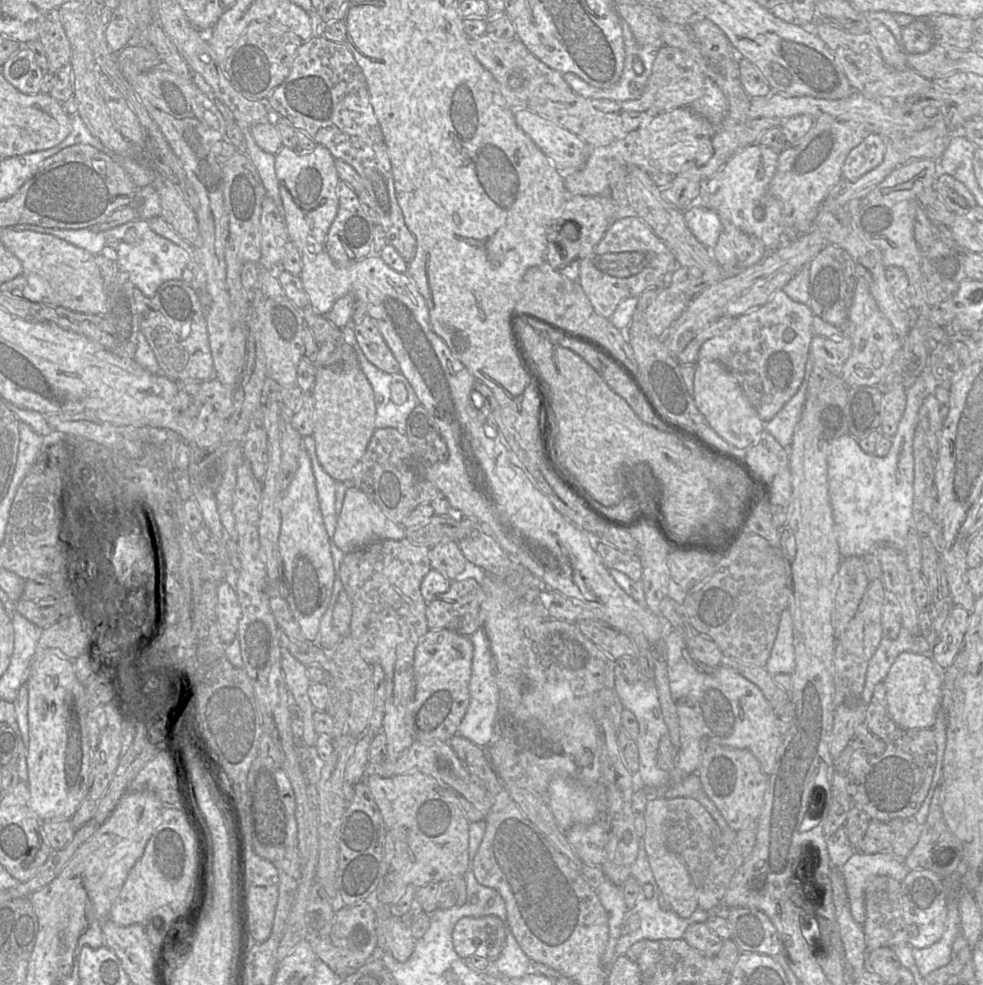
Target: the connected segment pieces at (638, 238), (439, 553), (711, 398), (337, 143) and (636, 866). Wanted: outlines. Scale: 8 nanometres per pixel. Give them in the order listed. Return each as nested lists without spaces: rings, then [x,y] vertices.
[[[630,212],[621,213],[612,221],[592,252],[582,261],[577,281],[594,310],[609,319],[622,300],[639,297],[654,286],[665,285],[677,266],[672,251],[642,220]]]
[[[444,541],[429,548],[429,559],[432,569],[454,581],[463,573],[466,559],[456,541]]]
[[[698,360],[695,364],[693,399],[709,425],[739,451],[745,451],[765,430],[765,422],[751,405],[735,376],[714,360]]]
[[[323,36],[304,41],[297,50],[288,77],[270,93],[265,102],[270,109],[285,117],[295,130],[302,130],[317,144],[326,147],[335,159],[341,159],[355,169],[373,202],[377,222],[384,229],[388,243],[406,262],[410,262],[416,252],[416,238],[408,229],[397,201],[390,157],[370,102],[365,76],[346,45],[329,41]]]
[[[640,840],[637,858],[631,867],[631,875],[635,877],[639,883],[640,890],[636,899],[635,906],[625,914],[622,922],[622,934],[616,944],[613,961],[625,955],[627,950],[640,940],[662,940],[662,939],[681,939],[688,926],[696,922],[706,922],[708,917],[718,915],[726,918],[727,908],[722,902],[710,910],[702,910],[697,908],[689,918],[682,918],[674,911],[664,911],[658,903],[658,896],[661,891],[656,884],[653,872],[651,870],[648,856],[643,847],[643,841]]]

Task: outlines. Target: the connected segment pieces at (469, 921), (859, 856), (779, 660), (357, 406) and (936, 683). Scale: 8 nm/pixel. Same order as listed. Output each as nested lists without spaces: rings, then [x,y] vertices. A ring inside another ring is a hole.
[[[488,915],[461,918],[453,929],[452,939],[455,951],[463,960],[477,954],[494,962],[505,947],[506,935],[506,924]]]
[[[855,851],[840,871],[844,878],[851,914],[857,923],[863,924],[864,893],[868,880],[874,876],[888,876],[901,883],[910,870],[903,860],[891,852],[863,854]]]
[[[786,608],[781,613],[777,636],[764,667],[770,675],[791,675],[795,667],[793,642],[792,616],[790,610]]]
[[[339,365],[316,369],[314,385],[314,429],[316,455],[325,472],[338,482],[351,483],[354,468],[363,457],[370,438],[375,431],[376,406],[371,384],[360,367],[341,368]]]
[[[904,652],[896,658],[883,684],[888,713],[898,727],[905,730],[932,729],[939,710],[942,672],[929,655]]]

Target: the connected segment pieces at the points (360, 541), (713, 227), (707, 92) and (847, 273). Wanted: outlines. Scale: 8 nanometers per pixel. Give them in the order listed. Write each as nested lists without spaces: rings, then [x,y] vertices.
[[[354,486],[346,490],[342,509],[337,515],[334,533],[335,544],[344,554],[375,542],[383,540],[398,541],[404,538],[405,528],[391,521],[368,495]]]
[[[694,205],[683,211],[683,217],[693,236],[711,251],[723,232],[716,212],[701,205]]]
[[[705,78],[704,94],[694,101],[690,109],[706,118],[712,125],[718,126],[727,115],[728,102],[717,84],[710,78]]]
[[[827,243],[809,262],[809,301],[808,305],[815,316],[839,328],[845,328],[848,334],[849,309],[853,301],[858,276],[849,253],[841,247]]]

